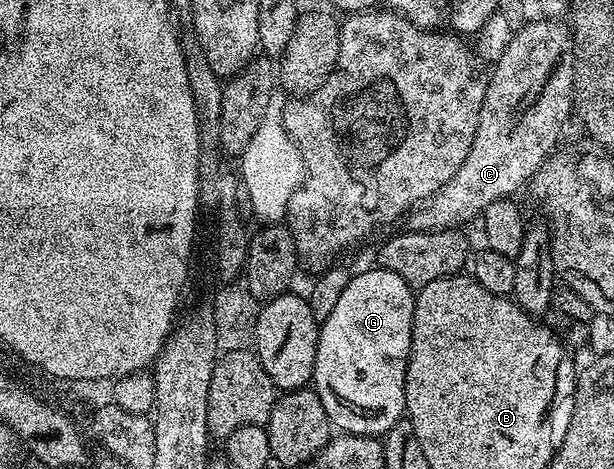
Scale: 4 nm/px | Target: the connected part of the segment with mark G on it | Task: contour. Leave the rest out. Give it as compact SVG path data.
M372 266L369 272L357 271L346 290L342 290L342 298L338 298L334 310L330 310L330 318L319 325L316 365L311 379L333 429L353 432L356 436L380 438L405 415L404 379L408 369L415 305L414 292L408 283L398 274L379 266Z

